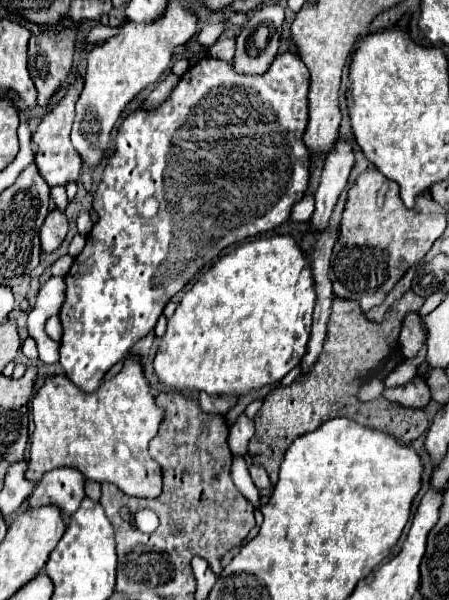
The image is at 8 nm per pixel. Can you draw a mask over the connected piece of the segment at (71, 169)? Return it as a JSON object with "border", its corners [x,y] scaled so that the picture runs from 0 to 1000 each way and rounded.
{"border":[[[171,127],[154,140],[145,160],[127,170],[127,177],[118,183],[109,183],[100,190],[100,197],[87,203],[87,210],[73,223],[73,237],[87,243],[87,253],[78,260],[78,273],[87,277],[87,287],[105,300],[109,310],[145,310],[154,300],[171,300],[180,290],[180,280],[185,280],[176,253],[158,243],[158,230],[154,230],[163,197],[167,197],[167,170],[180,157],[180,147],[185,147],[185,133],[180,133],[180,127]]]}

